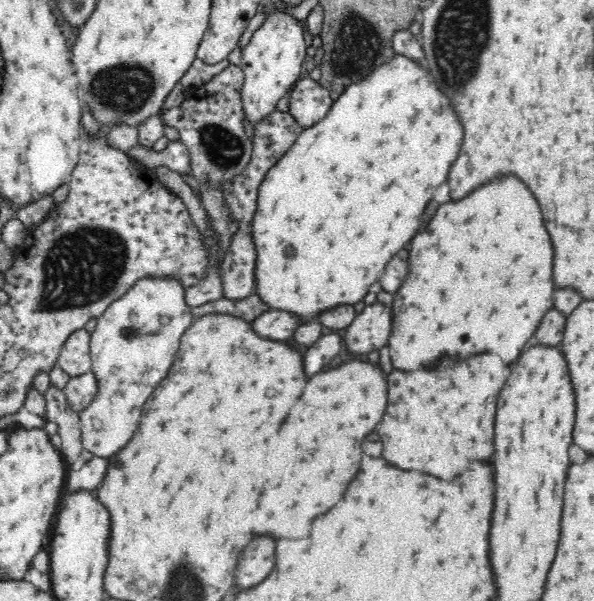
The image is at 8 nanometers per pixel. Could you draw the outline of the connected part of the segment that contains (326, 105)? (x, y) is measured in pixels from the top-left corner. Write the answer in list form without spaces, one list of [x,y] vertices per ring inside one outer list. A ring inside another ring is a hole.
[[[309,76],[298,79],[288,96],[289,114],[297,121],[297,125],[304,129],[326,118],[334,102],[329,91]]]

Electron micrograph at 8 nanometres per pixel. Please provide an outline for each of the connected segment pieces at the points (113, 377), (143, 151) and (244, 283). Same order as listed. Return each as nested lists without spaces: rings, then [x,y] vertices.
[[[140,278],[124,296],[108,305],[97,320],[89,344],[91,371],[98,381],[98,390],[96,398],[88,408],[79,412],[83,448],[96,456],[110,458],[130,442],[130,436],[134,436],[134,432],[138,430],[138,420],[144,402],[154,392],[156,384],[166,378],[172,360],[178,352],[180,340],[193,322],[191,306],[185,301],[185,289],[175,278]]]
[[[165,135],[156,140],[152,149],[141,144],[126,153],[134,162],[154,170],[158,166],[166,166],[176,173],[191,174],[188,148],[180,141],[171,142]]]
[[[237,231],[222,260],[223,297],[242,300],[255,290],[256,249],[253,235]]]

